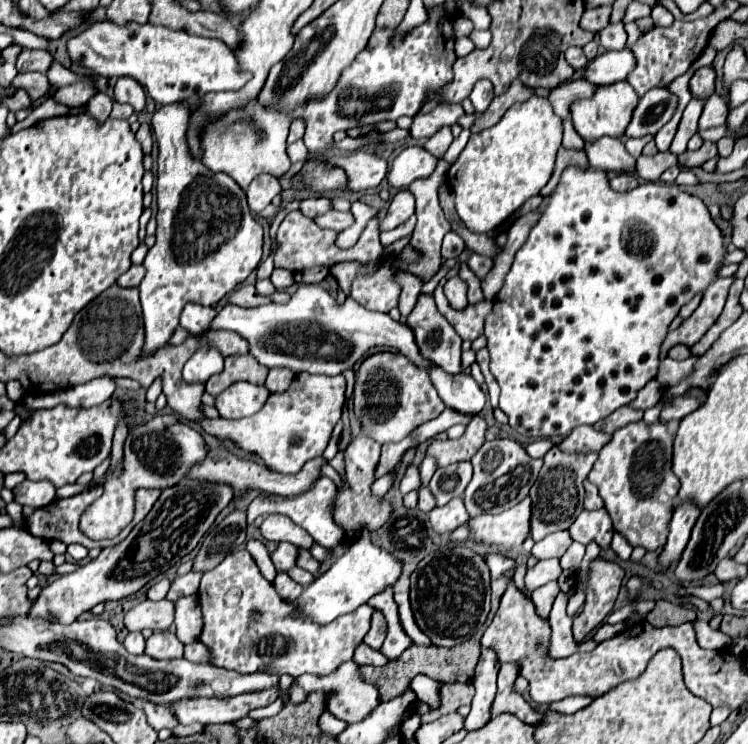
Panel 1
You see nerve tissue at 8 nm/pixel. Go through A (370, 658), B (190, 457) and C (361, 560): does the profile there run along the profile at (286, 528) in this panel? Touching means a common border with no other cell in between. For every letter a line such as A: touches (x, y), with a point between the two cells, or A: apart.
A: apart
B: apart
C: apart

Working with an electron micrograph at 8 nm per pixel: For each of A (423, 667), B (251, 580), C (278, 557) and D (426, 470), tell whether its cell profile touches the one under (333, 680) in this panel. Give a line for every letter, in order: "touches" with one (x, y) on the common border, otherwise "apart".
A: touches (369, 684)
B: touches (326, 673)
C: apart
D: apart

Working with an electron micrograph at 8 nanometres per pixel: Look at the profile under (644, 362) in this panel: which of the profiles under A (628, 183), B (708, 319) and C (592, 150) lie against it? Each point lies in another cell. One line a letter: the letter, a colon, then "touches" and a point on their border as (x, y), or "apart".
A: touches (619, 190)
B: touches (661, 345)
C: touches (599, 169)

